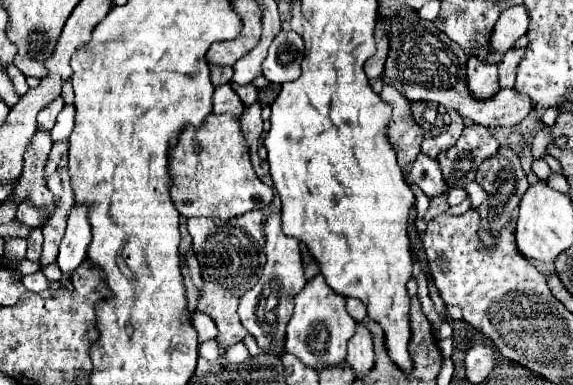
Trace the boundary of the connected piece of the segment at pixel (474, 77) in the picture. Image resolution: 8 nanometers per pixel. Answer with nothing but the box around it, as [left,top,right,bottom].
[468,59,500,99]

